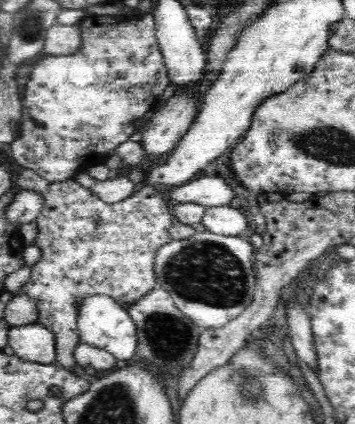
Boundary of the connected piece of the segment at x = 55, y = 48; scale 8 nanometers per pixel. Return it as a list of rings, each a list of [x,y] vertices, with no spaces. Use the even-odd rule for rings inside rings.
[[[54,25],[46,32],[43,41],[45,55],[65,56],[75,54],[82,48],[82,33],[78,25]]]

